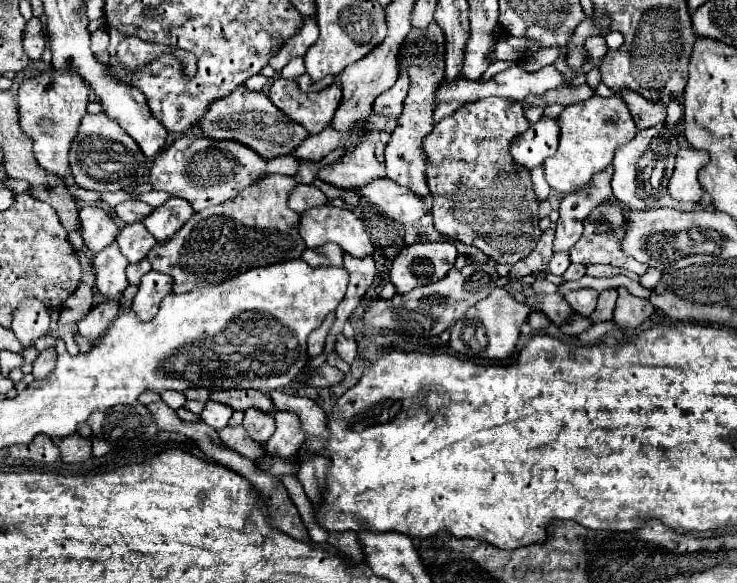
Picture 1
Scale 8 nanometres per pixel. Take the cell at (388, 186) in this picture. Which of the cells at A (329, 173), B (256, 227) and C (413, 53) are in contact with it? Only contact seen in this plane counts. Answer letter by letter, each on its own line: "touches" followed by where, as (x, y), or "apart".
A: touches (368, 181)
B: apart
C: touches (405, 186)

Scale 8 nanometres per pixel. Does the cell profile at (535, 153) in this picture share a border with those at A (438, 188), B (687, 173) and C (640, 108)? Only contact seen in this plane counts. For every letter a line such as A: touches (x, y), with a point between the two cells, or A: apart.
A: touches (511, 153)
B: apart
C: apart

